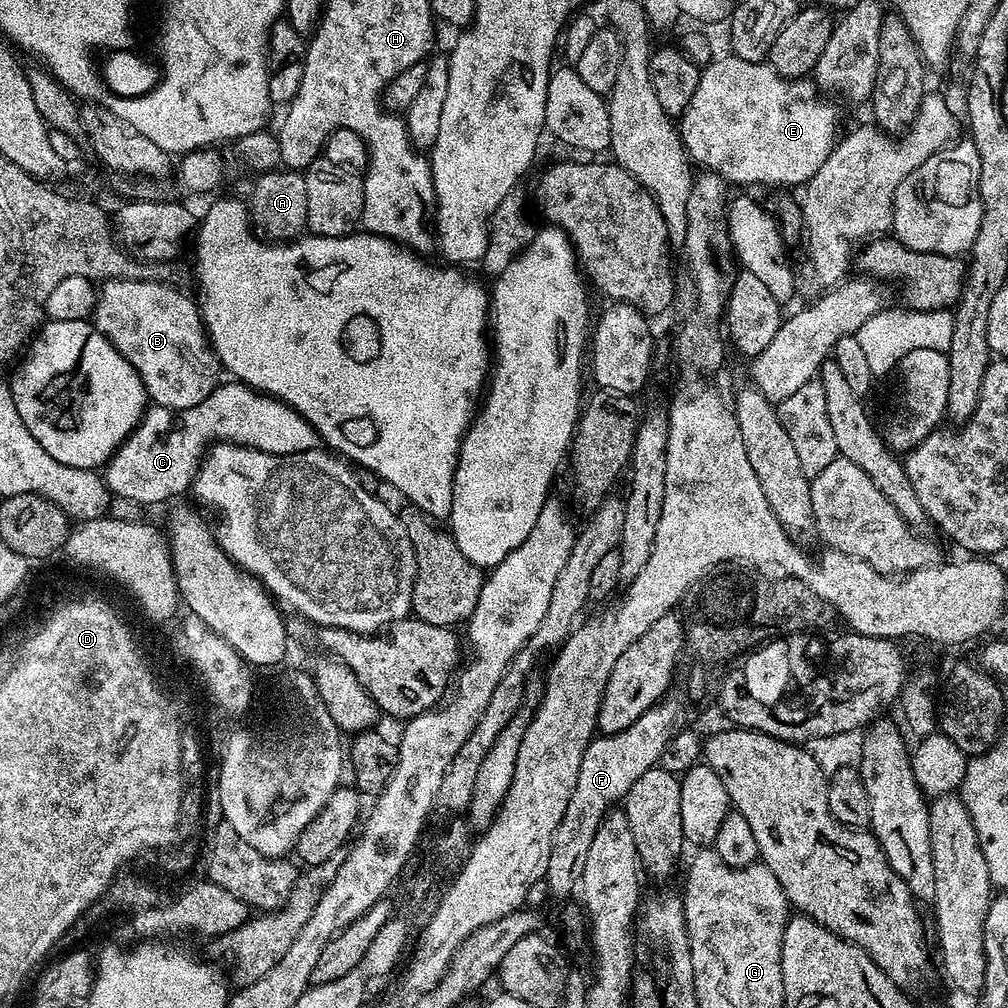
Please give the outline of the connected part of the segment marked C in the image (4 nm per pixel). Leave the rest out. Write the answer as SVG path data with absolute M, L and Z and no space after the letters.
M225 382L217 383L216 388L202 402L198 402L198 406L190 406L183 408L181 412L173 412L170 408L158 408L155 406L145 407L144 416L140 420L140 425L128 435L116 453L109 458L108 463L102 469L104 483L108 485L109 493L113 497L121 496L124 500L133 500L136 504L160 504L163 500L168 500L171 496L180 496L183 492L187 493L191 489L192 481L195 480L197 472L200 471L200 465L206 455L206 449L214 444L241 444L247 448L257 448L263 452L269 452L275 456L289 456L290 454L298 454L299 452L311 452L317 447L318 437L314 426L310 426L310 422L306 422L306 418L302 418L302 414L298 414L288 404L283 404L281 400L276 400L273 396L265 396L258 394L256 389L249 388L248 385L239 382L228 382L232 384L224 384Z

